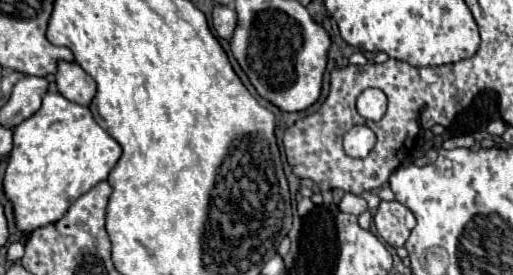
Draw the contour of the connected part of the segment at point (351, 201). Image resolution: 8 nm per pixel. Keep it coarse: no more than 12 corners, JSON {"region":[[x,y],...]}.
{"region":[[346,193],[340,211],[362,215],[368,209],[358,195]]}

